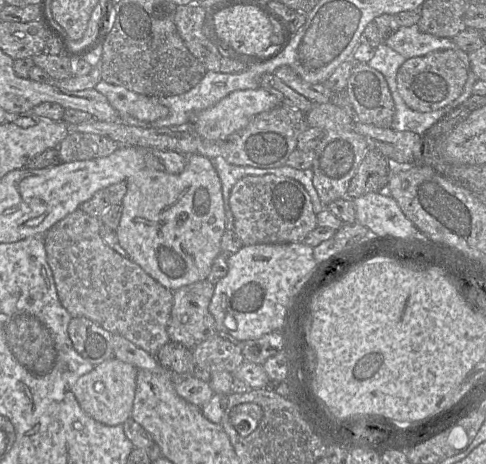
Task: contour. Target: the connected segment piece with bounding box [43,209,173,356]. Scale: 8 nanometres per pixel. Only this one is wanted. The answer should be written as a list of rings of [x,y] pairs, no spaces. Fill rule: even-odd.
[[[77,209],[43,235],[59,301],[72,318],[86,317],[156,356],[170,341],[168,326],[173,291],[163,287],[129,258],[112,250],[100,236],[101,224],[100,218]]]

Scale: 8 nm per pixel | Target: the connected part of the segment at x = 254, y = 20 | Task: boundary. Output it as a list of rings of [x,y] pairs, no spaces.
[[[235,5],[213,17],[220,42],[237,55],[256,56],[269,46],[272,26],[256,7]]]

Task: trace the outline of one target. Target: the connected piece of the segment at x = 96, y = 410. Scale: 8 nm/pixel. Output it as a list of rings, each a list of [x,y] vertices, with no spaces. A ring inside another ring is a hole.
[[[111,358],[80,377],[72,391],[82,410],[94,420],[106,426],[123,425],[131,418],[137,373],[133,365]]]

